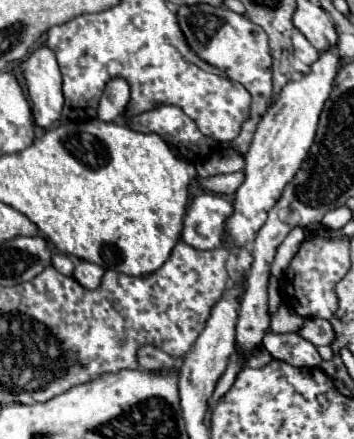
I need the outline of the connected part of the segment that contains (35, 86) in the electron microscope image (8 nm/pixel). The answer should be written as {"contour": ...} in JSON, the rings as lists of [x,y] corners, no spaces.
{"contour":[[[41,46],[29,56],[29,60],[21,64],[21,70],[27,80],[35,126],[49,128],[61,118],[63,108],[61,74],[55,62],[55,54],[47,46]]]}

